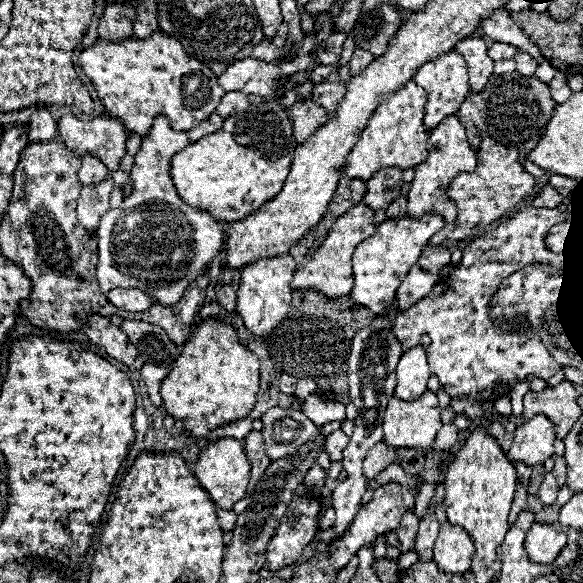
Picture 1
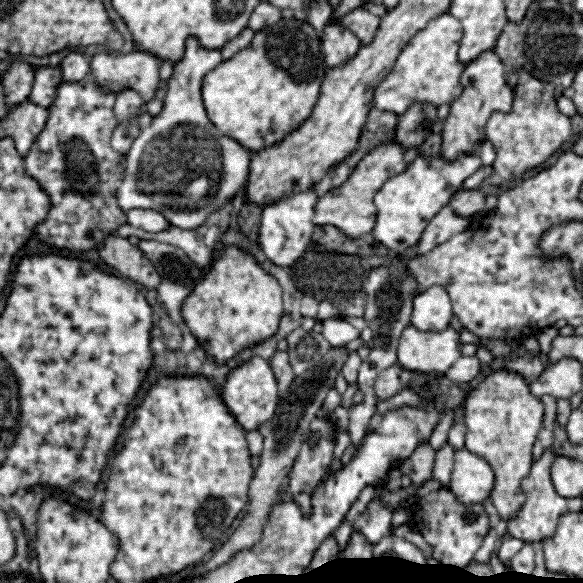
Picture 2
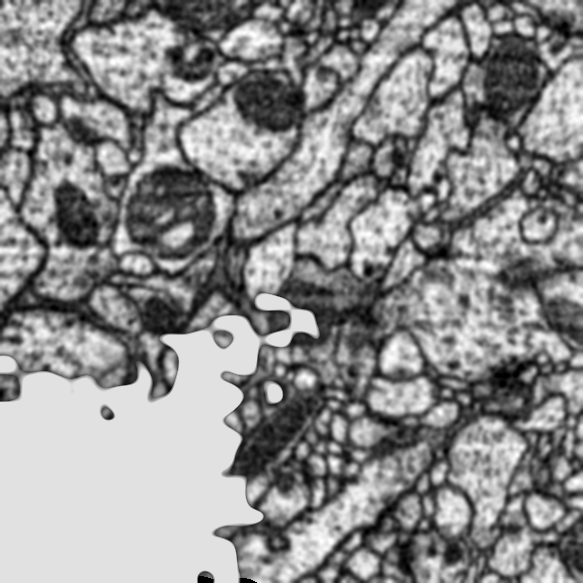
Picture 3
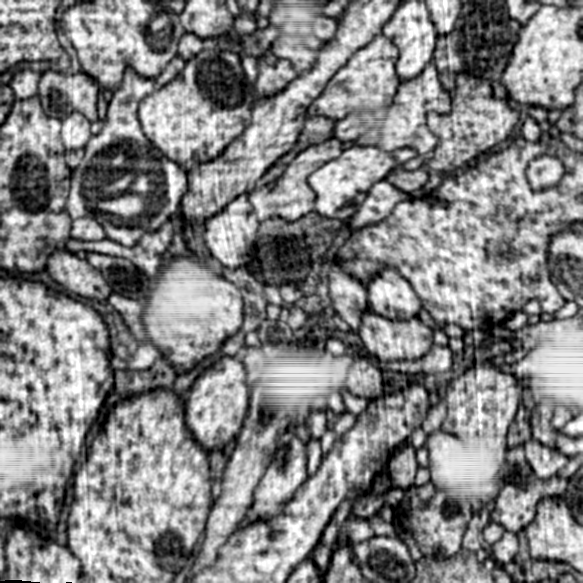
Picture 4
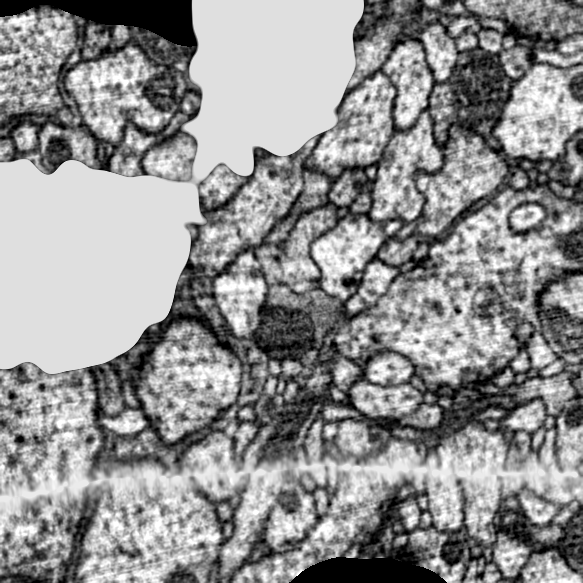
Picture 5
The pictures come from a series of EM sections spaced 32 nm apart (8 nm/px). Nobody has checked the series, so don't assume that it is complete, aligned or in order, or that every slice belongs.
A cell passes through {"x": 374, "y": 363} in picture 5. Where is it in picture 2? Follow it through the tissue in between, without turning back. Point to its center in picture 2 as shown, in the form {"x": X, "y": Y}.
{"x": 432, "y": 312}

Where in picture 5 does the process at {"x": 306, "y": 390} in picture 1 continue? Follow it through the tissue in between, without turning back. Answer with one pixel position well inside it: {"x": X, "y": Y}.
{"x": 291, "y": 367}

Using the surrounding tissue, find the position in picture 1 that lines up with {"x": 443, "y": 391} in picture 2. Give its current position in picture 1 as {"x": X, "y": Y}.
{"x": 427, "y": 465}

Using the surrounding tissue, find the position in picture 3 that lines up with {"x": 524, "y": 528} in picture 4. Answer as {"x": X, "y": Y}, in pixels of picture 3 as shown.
{"x": 519, "y": 578}

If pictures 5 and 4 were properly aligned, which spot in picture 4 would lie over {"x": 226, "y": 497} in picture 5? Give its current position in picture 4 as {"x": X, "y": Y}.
{"x": 221, "y": 448}

